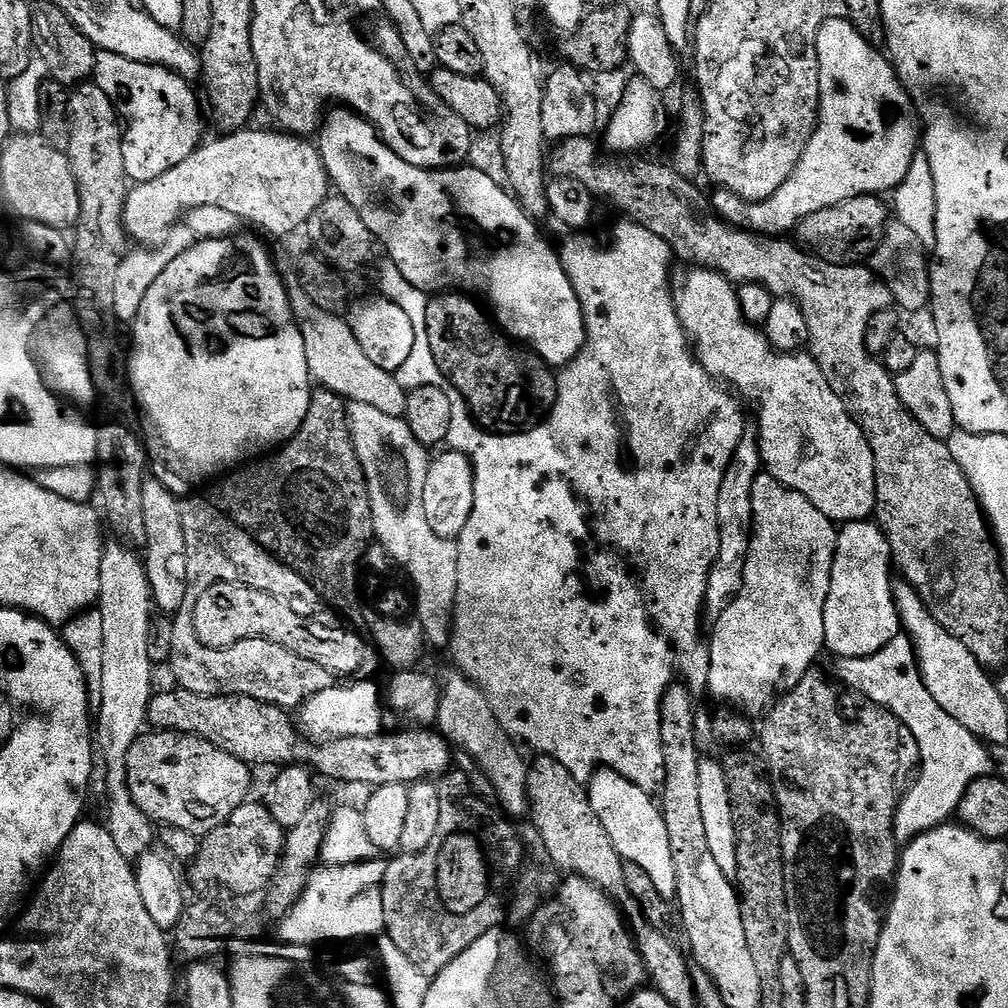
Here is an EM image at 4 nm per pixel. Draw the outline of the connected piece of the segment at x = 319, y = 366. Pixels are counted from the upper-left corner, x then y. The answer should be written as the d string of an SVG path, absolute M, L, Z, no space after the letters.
M289 279L286 287L292 316L306 346L306 366L313 381L323 391L339 396L341 401L374 406L374 410L382 410L382 414L403 417L408 392L396 381L393 373L378 370L378 366L370 362L358 338L354 338L354 330L350 330L347 319L343 315L322 310L322 306L314 306L299 280Z

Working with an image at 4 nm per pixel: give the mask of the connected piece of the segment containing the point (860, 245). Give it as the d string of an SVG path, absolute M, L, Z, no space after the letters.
M879 195L850 198L846 202L838 202L838 206L826 206L826 210L818 210L818 214L802 218L796 225L795 243L822 262L863 265L882 242L890 223L889 205L880 200L883 199Z

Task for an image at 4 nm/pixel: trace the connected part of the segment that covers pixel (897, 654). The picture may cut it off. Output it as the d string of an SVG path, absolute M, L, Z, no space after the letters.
M899 634L889 642L884 649L878 651L870 657L837 659L835 661L836 672L853 688L863 699L874 702L886 710L893 712L902 723L914 734L914 738L920 747L920 767L914 783L904 793L900 800L900 806L896 811L896 839L900 842L916 840L924 832L929 832L940 825L949 823L957 815L963 796L967 793L967 788L975 780L984 777L991 777L994 772L992 754L989 745L979 740L962 722L954 722L938 702L934 702L934 697L930 695L930 690L922 682L920 673L920 663L916 660L916 651L912 648L910 638Z

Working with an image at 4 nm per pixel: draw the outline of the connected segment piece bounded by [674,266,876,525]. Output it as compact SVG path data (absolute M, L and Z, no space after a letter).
M692 266L687 270L689 272L674 284L680 324L694 349L696 361L709 376L723 382L745 401L760 400L760 417L754 421L754 427L760 442L763 471L772 475L782 486L802 494L802 498L810 498L810 502L814 502L814 506L818 506L818 510L834 522L845 525L854 520L867 521L876 511L874 454L858 422L854 422L849 405L844 405L845 397L834 394L830 382L826 382L826 374L822 374L811 354L804 350L776 351L757 325L748 324L746 318L742 318L736 288L731 280L727 280L721 272L711 272L708 268Z

